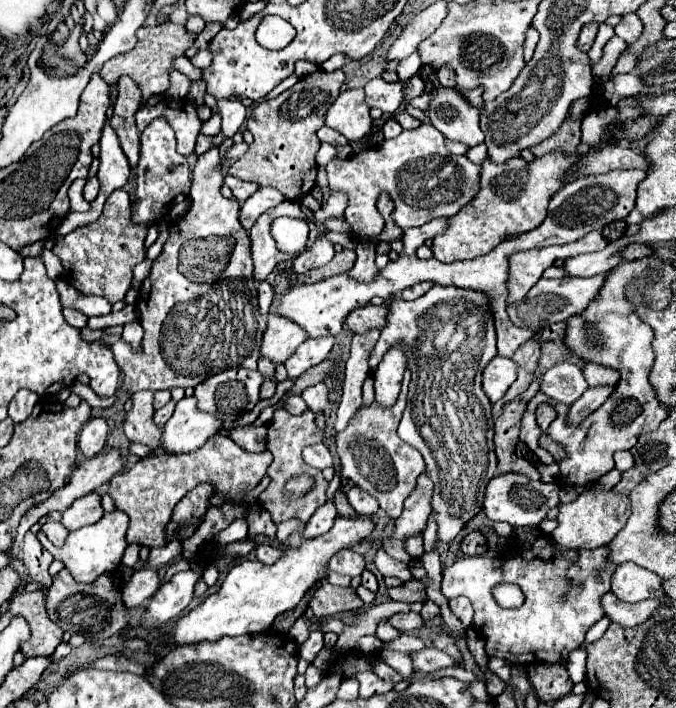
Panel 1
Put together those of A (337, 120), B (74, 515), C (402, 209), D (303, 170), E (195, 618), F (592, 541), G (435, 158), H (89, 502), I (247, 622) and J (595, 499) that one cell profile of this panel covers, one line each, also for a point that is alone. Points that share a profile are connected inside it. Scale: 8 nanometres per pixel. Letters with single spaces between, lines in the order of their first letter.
A
B H
C G
D
E I
F J

